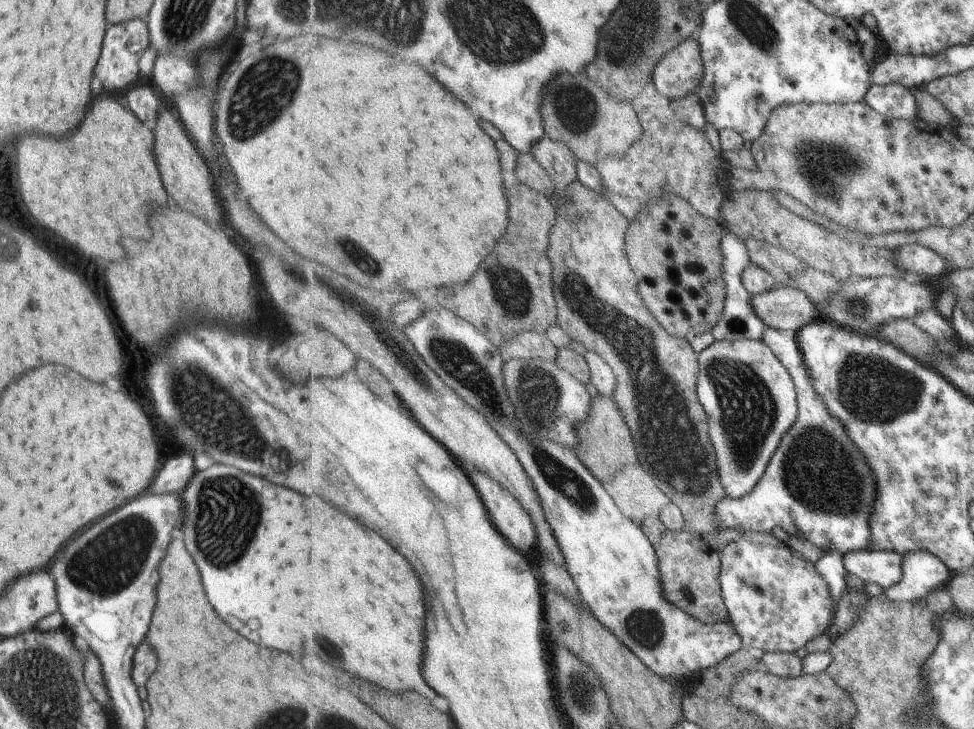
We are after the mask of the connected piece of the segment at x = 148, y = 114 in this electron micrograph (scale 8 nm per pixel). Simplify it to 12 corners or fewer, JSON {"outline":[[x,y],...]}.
{"outline":[[133,85],[124,104],[153,130],[162,107],[149,87]]}

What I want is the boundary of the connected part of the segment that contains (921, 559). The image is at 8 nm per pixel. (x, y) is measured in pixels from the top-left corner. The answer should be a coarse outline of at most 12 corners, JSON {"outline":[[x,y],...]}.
{"outline":[[931,553],[903,555],[902,582],[887,588],[887,599],[908,603],[954,575]]}

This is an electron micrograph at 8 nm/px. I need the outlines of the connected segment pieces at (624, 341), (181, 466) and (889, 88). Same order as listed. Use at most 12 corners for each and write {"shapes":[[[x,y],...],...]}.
{"shapes":[[[556,186],[558,324],[610,364],[640,465],[717,534],[698,353],[644,301],[628,218]],[[183,450],[161,466],[151,492],[181,492],[193,474]],[[872,83],[867,104],[887,118],[920,118],[902,84]]]}

